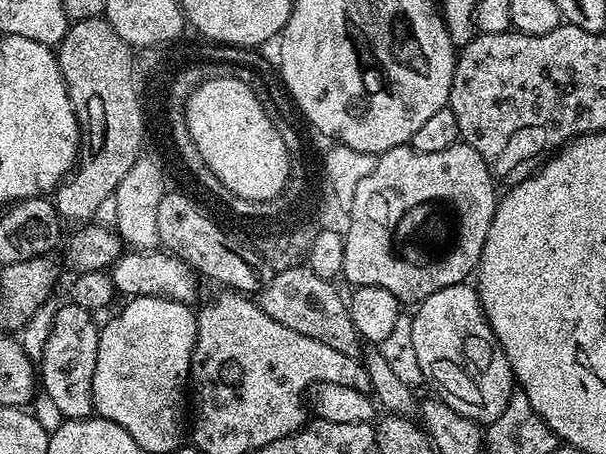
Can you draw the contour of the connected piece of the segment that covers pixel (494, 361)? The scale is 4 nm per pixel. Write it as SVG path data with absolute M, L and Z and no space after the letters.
M467 283L449 285L445 289L437 289L437 293L433 293L429 297L425 297L423 302L414 308L414 311L415 316L411 319L411 351L415 354L416 365L435 382L435 387L439 390L436 391L438 398L444 399L453 409L457 409L457 413L461 413L461 417L469 417L474 423L480 425L489 424L497 417L501 417L501 409L505 409L509 397L513 394L513 376L507 355L503 351L503 346L499 343L499 338L491 332L491 326L489 325L487 316L483 313L483 306L479 300L478 290Z

